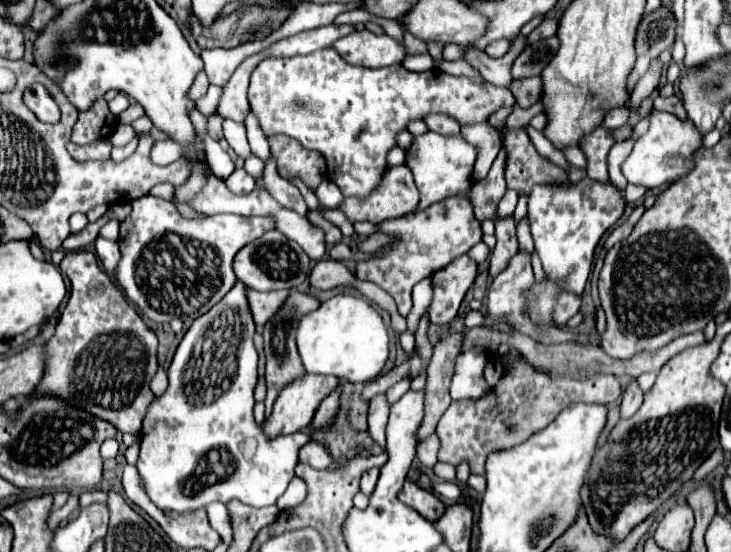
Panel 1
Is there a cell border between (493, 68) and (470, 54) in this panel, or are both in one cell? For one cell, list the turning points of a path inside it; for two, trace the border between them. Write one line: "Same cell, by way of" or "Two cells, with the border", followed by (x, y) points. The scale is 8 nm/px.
Same cell, by way of (493, 67)

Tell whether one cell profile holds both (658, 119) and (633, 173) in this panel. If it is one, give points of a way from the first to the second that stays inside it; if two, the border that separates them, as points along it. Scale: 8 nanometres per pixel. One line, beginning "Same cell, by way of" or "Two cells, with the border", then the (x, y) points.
Same cell, by way of (647, 146)

